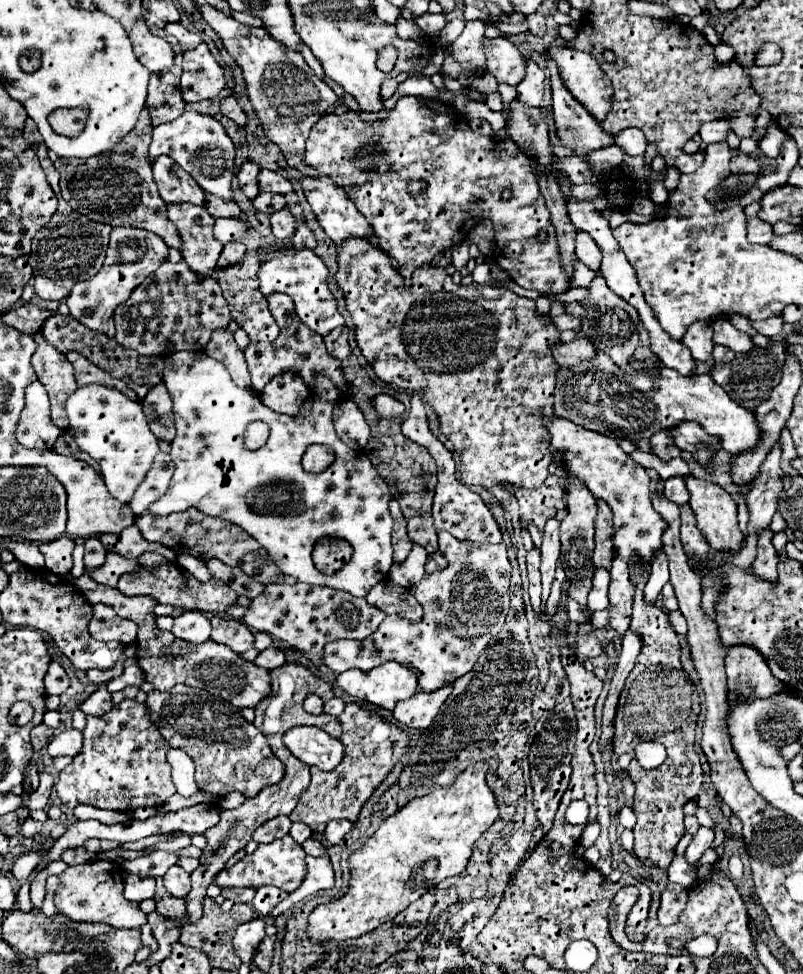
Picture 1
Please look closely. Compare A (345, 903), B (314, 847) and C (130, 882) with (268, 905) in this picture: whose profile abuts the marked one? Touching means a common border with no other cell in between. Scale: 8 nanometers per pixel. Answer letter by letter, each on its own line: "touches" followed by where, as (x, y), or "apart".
A: apart
B: apart
C: apart

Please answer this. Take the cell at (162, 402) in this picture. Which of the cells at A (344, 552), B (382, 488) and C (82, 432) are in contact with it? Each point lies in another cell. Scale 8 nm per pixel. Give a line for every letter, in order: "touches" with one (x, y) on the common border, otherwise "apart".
A: apart
B: touches (172, 409)
C: touches (147, 421)

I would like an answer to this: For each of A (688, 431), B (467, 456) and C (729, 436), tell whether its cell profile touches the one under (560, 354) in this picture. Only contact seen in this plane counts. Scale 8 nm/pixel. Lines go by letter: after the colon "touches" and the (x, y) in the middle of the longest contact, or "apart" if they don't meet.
A: apart
B: touches (553, 354)
C: touches (579, 362)

